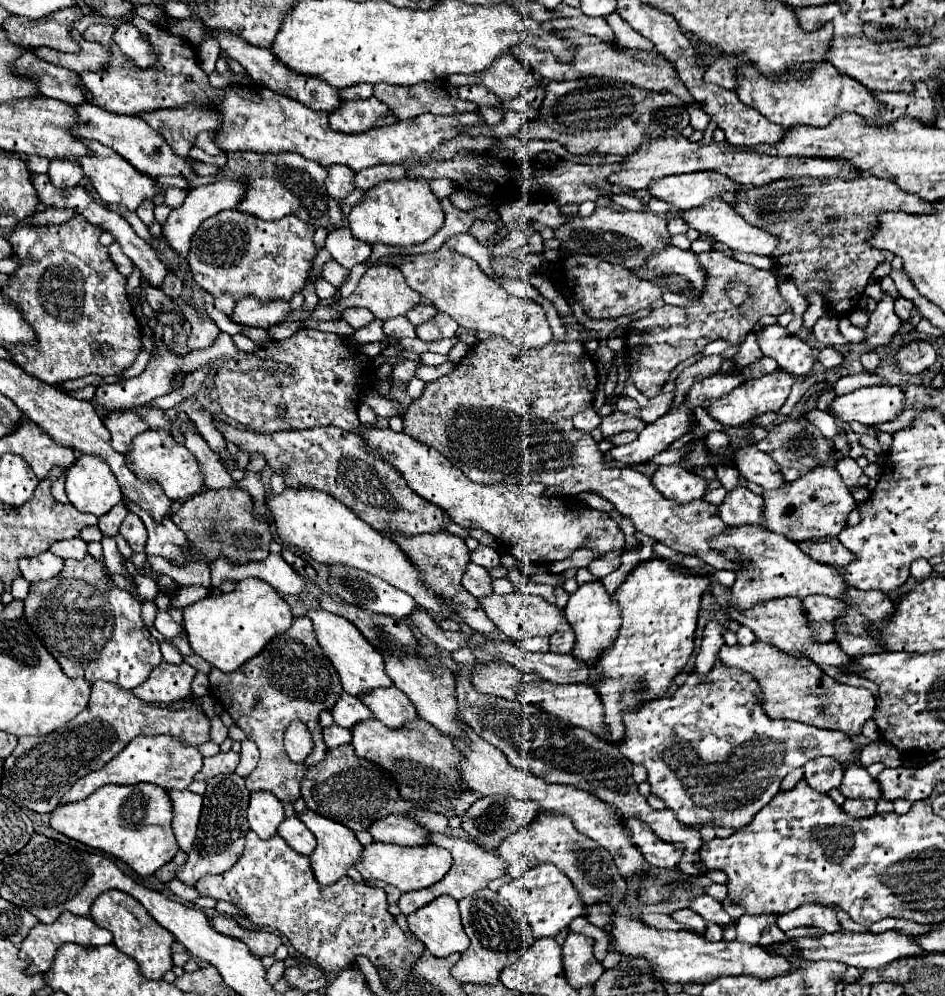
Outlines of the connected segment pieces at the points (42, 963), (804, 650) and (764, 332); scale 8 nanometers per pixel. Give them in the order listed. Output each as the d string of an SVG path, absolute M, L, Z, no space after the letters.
M62 912L56 922L52 922L52 924L36 924L32 928L32 932L24 938L18 956L28 962L26 972L28 974L48 972L52 962L54 962L56 950L64 942L76 942L76 944L82 944L82 946L104 946L104 944L112 942L112 934L108 930L100 928L92 918L82 918L82 916L76 916L76 914L70 914L70 912Z
M780 598L780 600L770 600L764 604L758 604L746 612L738 612L738 610L730 610L730 618L748 626L758 640L768 642L778 646L784 652L792 652L794 656L808 656L812 662L816 662L818 666L838 666L838 668L852 668L852 664L856 664L854 658L846 656L840 646L836 646L836 642L818 642L812 640L812 628L808 628L808 616L804 616L804 606L802 600L796 598Z
M780 324L764 326L758 332L758 344L764 356L774 358L782 370L794 376L808 374L814 366L814 354L808 342L800 336L788 334L788 330Z

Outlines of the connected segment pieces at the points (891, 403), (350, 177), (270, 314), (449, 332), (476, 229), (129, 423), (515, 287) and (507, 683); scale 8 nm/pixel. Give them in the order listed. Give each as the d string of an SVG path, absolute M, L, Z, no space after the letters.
M892 384L860 388L836 398L830 404L830 410L846 422L858 420L868 426L890 422L904 410L904 390Z
M330 166L328 170L328 178L326 178L326 188L328 194L334 200L344 200L354 192L354 174L352 168L346 166Z
M244 296L238 300L234 314L230 318L238 324L268 330L268 326L284 322L290 316L292 316L292 308L290 308L288 300L260 302L256 296Z
M438 312L432 320L424 322L418 326L418 338L420 340L442 340L442 338L454 338L456 336L456 330L458 330L458 324L456 320L452 320L448 314L444 312Z
M476 220L476 222L470 226L468 232L470 232L474 238L478 238L480 244L486 244L486 240L492 238L498 230L500 230L500 224L486 222L486 220Z
M126 410L126 412L112 412L106 416L104 426L108 428L112 436L112 448L120 454L126 454L132 446L132 440L148 430L148 424L140 418L138 412Z
M498 276L494 280L499 283L509 294L518 296L524 300L535 300L541 296L541 294L529 283Z
M486 662L472 676L472 684L478 692L510 701L516 700L518 689L514 686L522 686L524 682L540 684L544 680L536 674L522 674L518 668L512 668L510 664L498 664L498 662Z

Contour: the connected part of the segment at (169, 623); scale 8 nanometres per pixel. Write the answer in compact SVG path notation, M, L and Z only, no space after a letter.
M156 608L156 622L154 622L154 628L164 636L164 638L174 638L182 632L182 626L176 624L166 610L162 608Z

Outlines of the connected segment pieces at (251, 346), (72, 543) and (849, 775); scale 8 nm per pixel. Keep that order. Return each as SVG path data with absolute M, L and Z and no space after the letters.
M243 334L233 335L232 339L237 348L244 352L254 353L256 350L260 349L257 343L253 342L251 339Z
M72 538L72 540L58 540L56 544L52 544L50 548L52 554L60 556L60 558L76 558L76 560L82 560L88 550L86 550L86 542L82 538Z
M852 762L846 772L844 772L844 780L838 788L846 798L882 798L880 792L880 784L876 784L876 780L872 780L872 776L866 772L864 766Z

